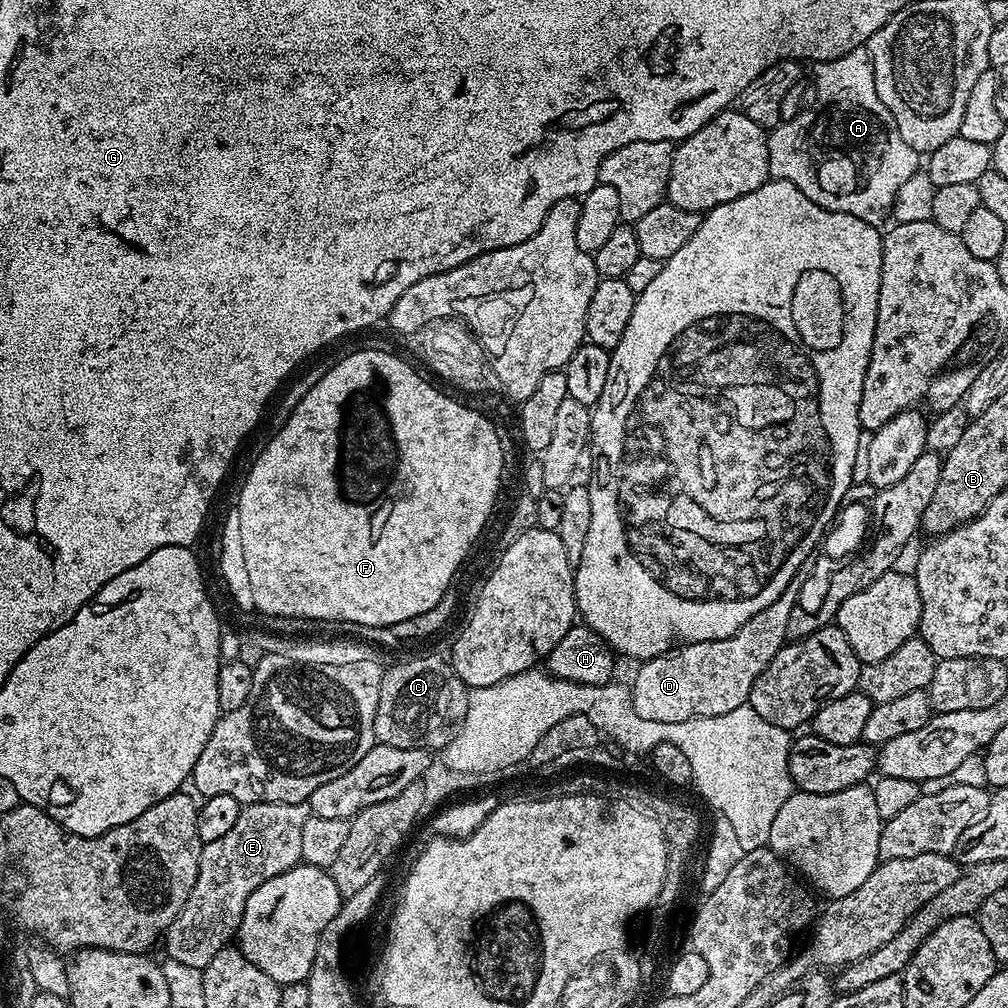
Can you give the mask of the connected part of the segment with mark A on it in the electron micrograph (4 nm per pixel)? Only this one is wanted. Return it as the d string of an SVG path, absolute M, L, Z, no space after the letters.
M867 47L850 50L850 54L842 54L842 58L817 63L815 68L818 102L768 132L770 173L775 179L798 186L798 190L802 190L810 202L826 210L854 214L867 224L883 225L883 220L889 219L898 189L921 167L921 153L914 151L910 142L898 134L890 110L882 98L878 98L872 54Z

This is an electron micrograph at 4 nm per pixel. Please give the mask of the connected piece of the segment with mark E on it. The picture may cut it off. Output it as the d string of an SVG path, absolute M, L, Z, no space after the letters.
M307 803L303 804L250 804L241 807L238 822L218 842L210 842L200 849L200 869L194 882L194 890L190 898L182 906L178 918L168 927L162 940L167 959L183 962L186 966L194 966L203 970L210 958L218 954L218 950L229 947L228 940L237 935L242 922L242 914L246 910L246 902L262 882L296 867L302 861L302 825L310 814Z

